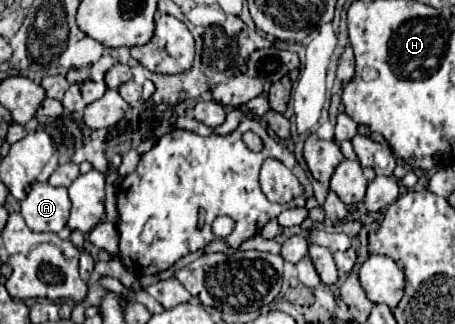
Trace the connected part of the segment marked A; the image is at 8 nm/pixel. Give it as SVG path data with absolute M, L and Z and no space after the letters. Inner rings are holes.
M33 183L27 197L21 201L21 215L31 231L53 231L59 233L67 225L71 201L65 187L51 187L49 183Z

